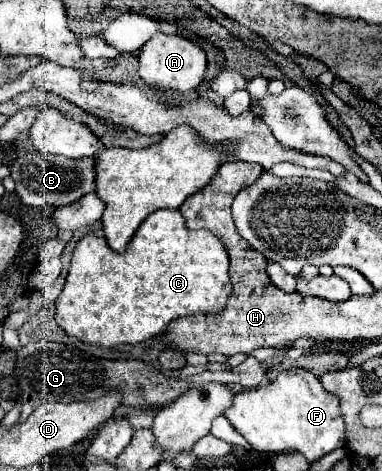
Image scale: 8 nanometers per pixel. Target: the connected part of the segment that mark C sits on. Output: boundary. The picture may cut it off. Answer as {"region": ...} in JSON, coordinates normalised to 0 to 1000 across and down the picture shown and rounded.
{"region":[[[432,442],[401,450],[364,480],[327,539],[296,535],[280,522],[270,488],[259,480],[249,480],[202,514],[170,607],[144,641],[144,679],[181,713],[196,713],[238,735],[285,739],[312,730],[364,730],[374,722],[416,713],[442,684],[474,671],[579,662],[599,624],[599,548],[579,510],[547,488],[495,488],[469,446]]]}

